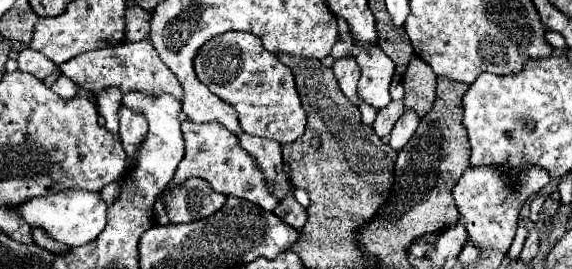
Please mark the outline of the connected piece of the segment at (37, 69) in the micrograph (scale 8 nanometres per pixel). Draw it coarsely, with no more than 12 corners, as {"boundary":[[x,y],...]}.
{"boundary":[[29,47],[19,51],[21,71],[45,79],[59,69]]}

